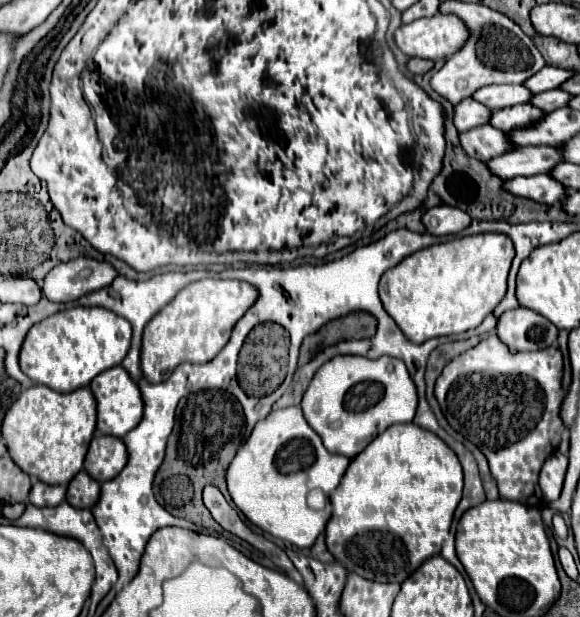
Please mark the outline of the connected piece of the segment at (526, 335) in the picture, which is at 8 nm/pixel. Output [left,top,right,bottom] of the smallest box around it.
[497,306,559,350]

